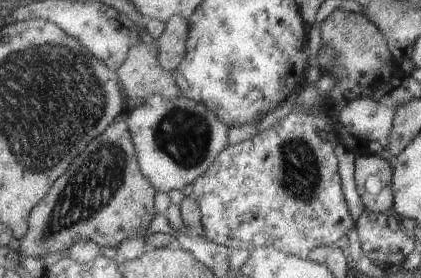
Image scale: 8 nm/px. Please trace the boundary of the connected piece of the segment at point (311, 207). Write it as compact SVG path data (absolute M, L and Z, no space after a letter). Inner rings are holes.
M292 111L286 118L278 121L270 129L237 145L228 145L228 148L225 148L216 157L213 165L193 184L193 190L190 195L200 205L206 237L219 245L229 248L239 248L251 252L260 247L274 247L276 250L288 255L296 255L300 254L300 252L312 253L314 249L324 245L336 245L336 242L342 236L346 236L354 228L354 224L356 229L356 221L354 222L352 216L350 216L348 202L346 202L344 192L342 192L342 180L340 180L340 174L338 174L338 158L336 158L334 146L330 142L322 140L320 134L318 134L318 128L327 127L333 129L335 125L334 121L328 119L324 112L319 112L317 115L307 115L302 112Z

